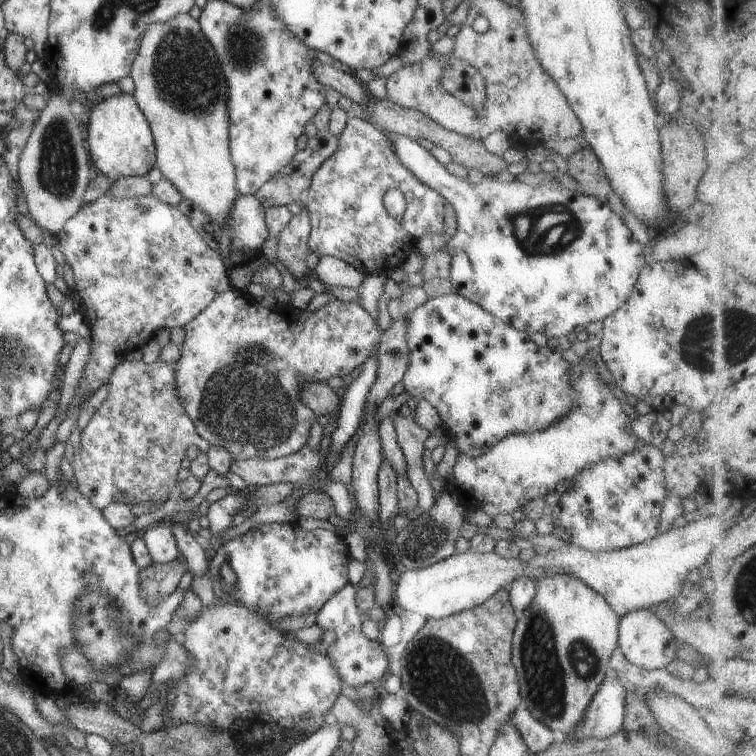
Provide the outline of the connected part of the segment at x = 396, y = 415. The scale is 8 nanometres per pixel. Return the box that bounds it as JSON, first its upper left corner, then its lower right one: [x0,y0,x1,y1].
[390,410,435,512]

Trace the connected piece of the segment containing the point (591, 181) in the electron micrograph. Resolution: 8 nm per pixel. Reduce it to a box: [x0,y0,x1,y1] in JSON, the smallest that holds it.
[566,146,626,220]

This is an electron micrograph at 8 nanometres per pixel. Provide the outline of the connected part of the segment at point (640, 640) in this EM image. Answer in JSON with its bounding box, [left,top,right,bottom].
[619,609,679,669]

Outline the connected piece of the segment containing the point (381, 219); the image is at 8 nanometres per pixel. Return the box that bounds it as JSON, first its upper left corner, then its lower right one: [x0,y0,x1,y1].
[302,117,446,275]

